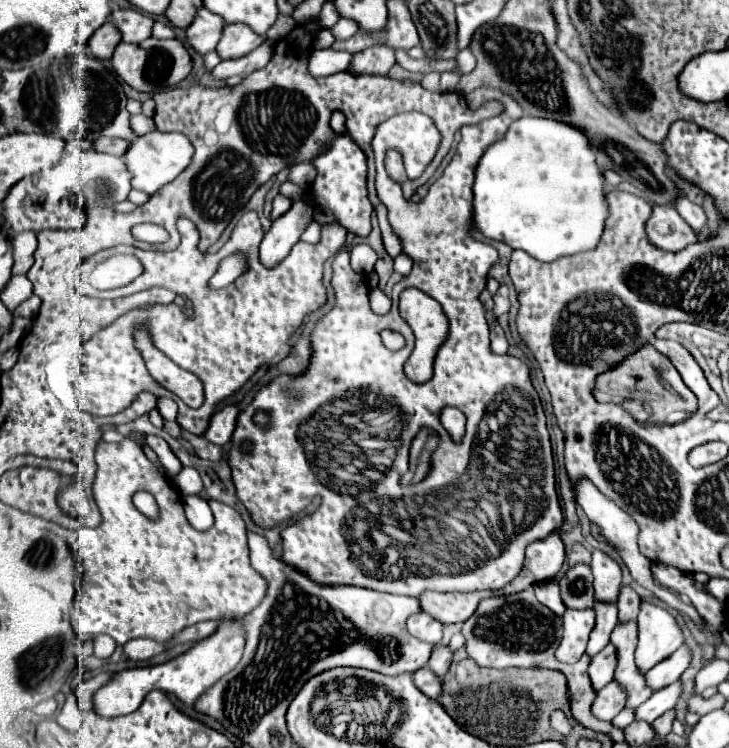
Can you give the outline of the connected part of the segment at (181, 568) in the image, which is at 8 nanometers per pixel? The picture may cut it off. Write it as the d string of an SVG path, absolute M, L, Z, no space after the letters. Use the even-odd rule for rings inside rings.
M125 438L123 444L110 444L110 442L104 442L104 440L100 440L100 442L96 444L96 463L94 459L94 462L92 462L92 476L88 476L88 480L94 480L92 492L94 492L94 500L96 500L96 504L98 504L98 508L100 508L100 514L102 514L102 524L100 524L98 528L80 528L80 530L74 532L74 536L68 536L68 544L70 544L70 548L72 548L74 556L76 556L76 560L78 560L80 566L82 566L82 588L84 588L84 596L82 596L82 600L78 602L76 610L72 610L72 626L74 626L74 630L76 630L78 636L108 634L108 636L112 636L112 638L116 640L116 644L120 644L120 646L122 646L124 642L132 640L132 638L144 638L144 636L146 636L146 638L152 638L152 640L156 640L156 642L160 642L160 644L168 644L168 642L174 638L174 634L178 634L180 630L184 630L184 628L190 626L190 624L198 624L198 622L204 622L204 620L218 620L218 618L226 618L226 616L228 616L228 618L234 618L234 616L240 618L240 616L250 614L250 612L260 604L260 600L262 600L262 596L264 596L264 580L252 570L252 566L250 566L250 562L248 562L246 530L244 530L244 522L242 522L242 518L240 518L240 514L238 514L236 510L232 510L230 506L226 506L226 504L222 504L222 502L209 500L208 503L215 518L214 526L212 526L210 530L206 530L206 532L200 532L200 530L192 528L190 522L184 520L184 516L180 516L180 514L184 514L184 509L178 490L176 490L170 482L166 482L166 478L164 478L164 474L158 470L158 466L152 463L152 460L148 460L148 456L144 454L142 448L129 438ZM138 490L146 490L146 492L150 492L150 494L156 498L158 508L160 508L160 516L158 516L156 522L144 518L144 516L134 508L132 496L134 496L134 492L138 492Z

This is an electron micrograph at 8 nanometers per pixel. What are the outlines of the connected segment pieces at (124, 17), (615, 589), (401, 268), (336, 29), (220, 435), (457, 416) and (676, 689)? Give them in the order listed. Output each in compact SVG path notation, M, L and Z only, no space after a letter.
M114 10L108 20L120 30L124 42L142 42L150 36L152 20L140 10Z
M594 550L590 568L594 574L594 600L616 602L620 594L620 582L622 582L620 566L608 554Z
M400 254L398 258L394 258L394 270L400 272L402 276L408 276L412 270L412 260L406 254Z
M338 20L332 28L330 28L330 32L332 32L332 36L336 38L336 40L348 40L350 36L354 36L356 32L358 32L358 26L356 24L350 24L350 20Z
M230 404L230 406L224 406L222 410L218 410L210 420L210 426L206 430L206 438L214 444L220 444L220 446L226 444L234 432L236 416L238 416L238 404Z
M446 408L442 412L440 420L442 420L442 426L446 428L446 432L450 434L452 442L460 444L464 438L464 432L466 432L466 416L458 408Z
M674 682L674 684L666 686L664 690L654 692L642 706L638 706L638 708L634 710L636 720L644 720L644 722L652 724L652 722L654 722L658 716L662 716L666 710L674 708L678 694L680 694L680 682Z

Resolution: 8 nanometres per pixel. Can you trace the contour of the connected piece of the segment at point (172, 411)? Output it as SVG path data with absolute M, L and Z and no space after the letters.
M162 397L157 401L157 409L165 420L175 420L178 414L178 406L171 398Z

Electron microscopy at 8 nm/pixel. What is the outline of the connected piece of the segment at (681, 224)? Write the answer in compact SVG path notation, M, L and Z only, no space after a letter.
M652 206L652 216L646 222L646 238L650 244L678 252L688 244L696 242L696 232L680 218L680 214L672 206Z

